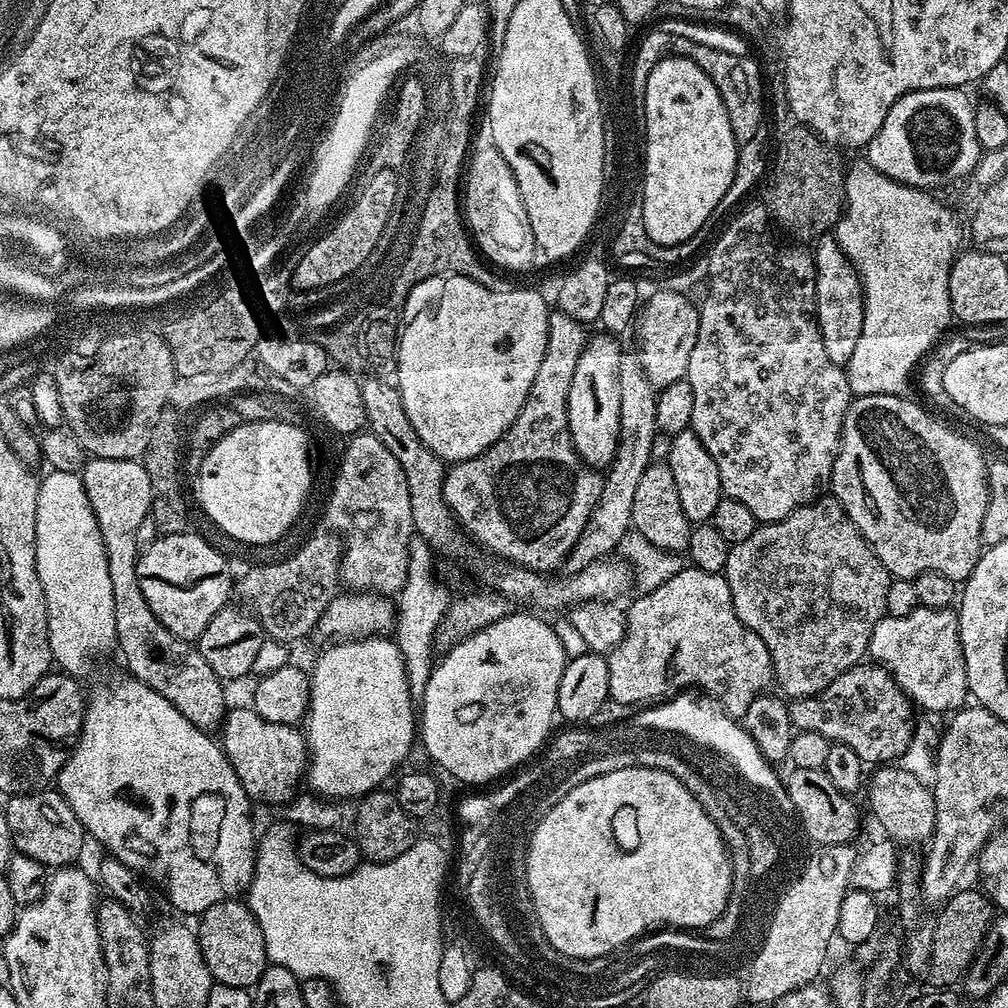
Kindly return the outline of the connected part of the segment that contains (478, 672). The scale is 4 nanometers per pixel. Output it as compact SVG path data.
M513 614L486 626L482 630L472 633L471 636L453 644L451 648L443 653L444 657L439 657L438 663L432 669L432 676L426 686L422 705L418 712L418 736L424 740L424 748L428 751L428 756L436 764L441 764L452 776L457 776L460 780L465 780L468 784L484 784L495 781L503 777L510 770L509 764L514 764L516 760L528 755L534 747L542 747L549 739L548 731L552 728L552 719L557 719L556 699L558 698L558 682L562 682L562 670L566 663L566 657L562 650L562 642L558 642L555 627L551 623L543 624L536 616L519 616Z

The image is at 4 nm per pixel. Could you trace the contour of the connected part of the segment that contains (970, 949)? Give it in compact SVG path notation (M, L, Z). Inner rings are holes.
M965 887L957 890L947 902L947 910L937 918L932 928L934 946L930 950L930 962L926 973L931 987L936 990L948 990L959 985L964 979L964 972L972 965L976 951L982 946L986 934L994 919L994 905L983 891Z

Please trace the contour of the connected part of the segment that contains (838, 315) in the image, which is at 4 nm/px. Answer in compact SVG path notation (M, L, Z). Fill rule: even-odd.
M835 235L821 236L819 240L815 241L814 255L816 257L816 321L818 330L822 334L822 343L826 346L826 355L830 357L830 362L847 366L855 348L858 347L858 338L862 338L862 318L864 317L862 281L852 263L848 261L848 255L837 244Z

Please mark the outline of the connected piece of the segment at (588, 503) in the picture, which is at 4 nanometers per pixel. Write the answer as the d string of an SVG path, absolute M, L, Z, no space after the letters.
M549 311L546 354L542 354L538 374L534 374L530 394L526 394L526 402L518 418L514 418L502 438L482 454L453 463L444 473L444 497L459 527L467 535L469 532L482 547L489 548L484 550L493 557L545 574L554 570L551 568L559 569L563 565L574 542L578 542L586 526L586 518L590 518L590 510L594 510L604 485L604 476L585 464L576 453L568 425L568 395L574 366L578 366L578 358L590 339L589 333L584 332L587 332L585 325L570 314Z

